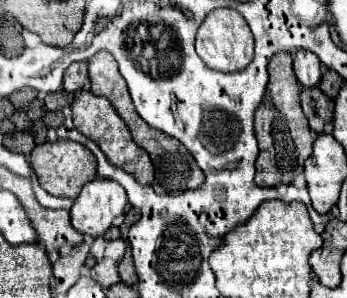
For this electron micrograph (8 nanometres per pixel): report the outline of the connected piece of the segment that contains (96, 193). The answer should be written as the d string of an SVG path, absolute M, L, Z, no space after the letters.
M94 178L88 184L84 184L80 196L74 200L74 206L70 210L70 218L72 218L72 226L88 236L102 236L114 222L116 216L120 216L124 212L126 206L126 190L122 190L122 186L114 180L108 178Z

